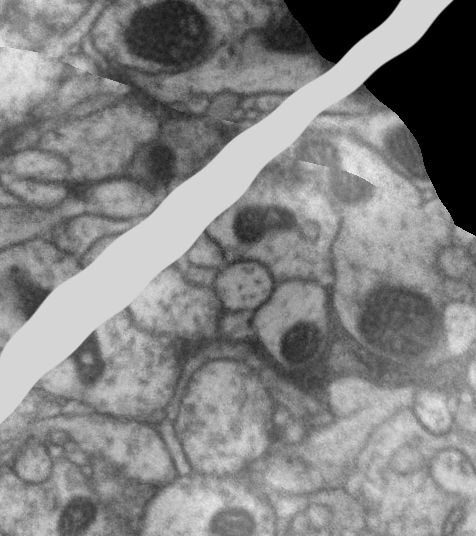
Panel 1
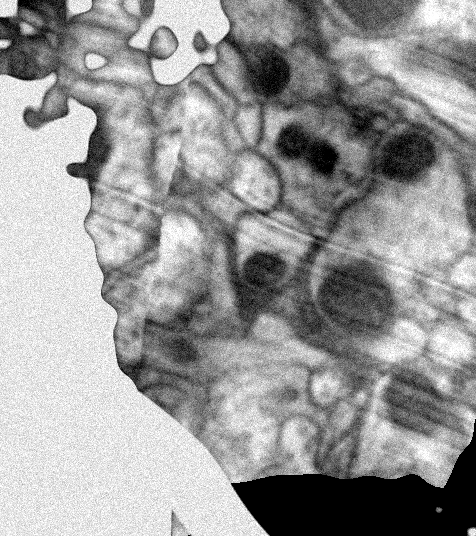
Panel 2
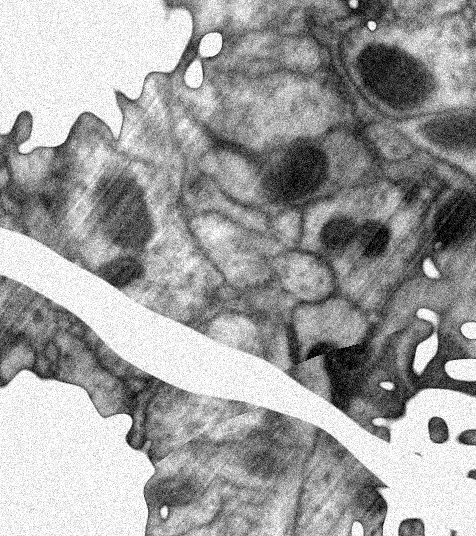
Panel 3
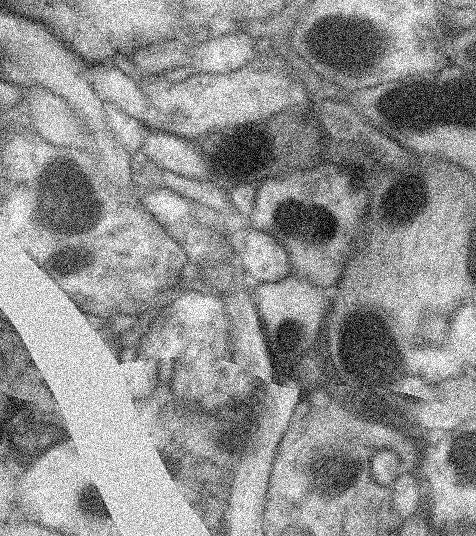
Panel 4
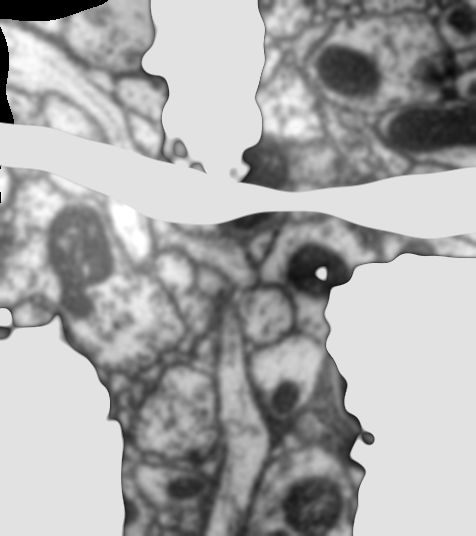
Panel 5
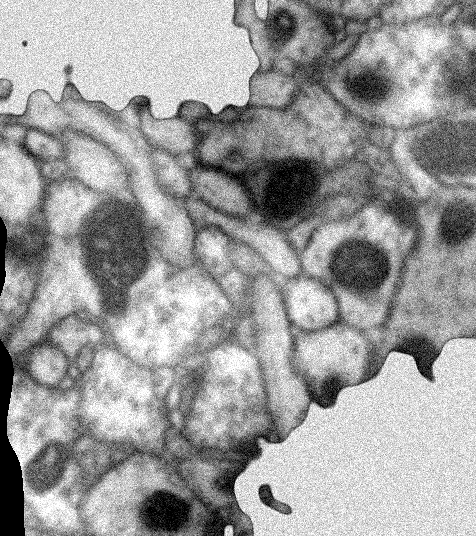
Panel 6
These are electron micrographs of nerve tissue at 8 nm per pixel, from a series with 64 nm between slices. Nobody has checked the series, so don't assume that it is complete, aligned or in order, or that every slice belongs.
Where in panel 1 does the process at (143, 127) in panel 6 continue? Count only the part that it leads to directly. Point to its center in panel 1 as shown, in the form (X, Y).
(33, 162)

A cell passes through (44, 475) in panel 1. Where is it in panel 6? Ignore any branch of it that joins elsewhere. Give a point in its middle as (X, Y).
(47, 363)

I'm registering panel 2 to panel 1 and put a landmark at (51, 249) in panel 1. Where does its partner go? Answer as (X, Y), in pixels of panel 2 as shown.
(143, 107)

